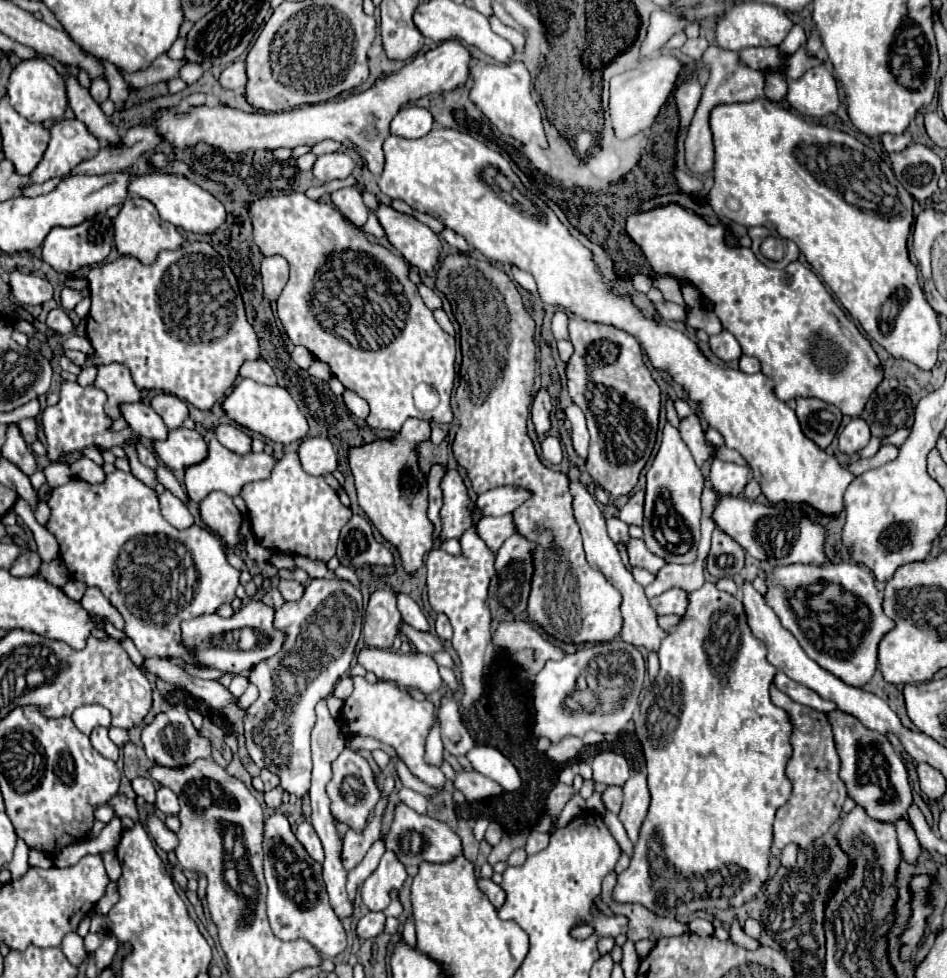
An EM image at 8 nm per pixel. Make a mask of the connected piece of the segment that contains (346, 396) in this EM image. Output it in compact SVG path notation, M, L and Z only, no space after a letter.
M345 390L345 392L343 392L343 402L345 402L347 410L349 410L353 416L357 416L357 418L361 418L361 420L367 418L367 414L369 414L369 404L367 404L363 398L359 398L357 394Z

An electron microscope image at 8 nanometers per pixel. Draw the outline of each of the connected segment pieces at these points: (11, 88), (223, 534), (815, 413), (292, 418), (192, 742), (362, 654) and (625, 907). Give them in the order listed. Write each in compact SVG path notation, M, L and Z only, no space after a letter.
M43 58L33 60L21 60L9 74L7 80L7 98L9 104L29 122L49 122L63 116L67 108L67 96L65 96L65 80L63 76Z
M211 492L199 504L205 526L215 532L229 548L245 548L245 536L241 534L241 512L225 492Z
M797 398L797 418L807 438L811 438L819 448L827 448L837 434L841 424L841 410L819 398Z
M243 378L235 386L235 390L223 400L221 408L233 422L249 428L251 432L257 432L257 434L269 438L271 442L279 442L279 444L291 444L295 440L301 440L307 436L307 430L309 430L307 418L297 408L297 404L289 396L289 392L281 386L263 386L263 384L257 384L255 380Z
M177 706L171 708L167 712L159 712L151 724L147 724L141 732L141 742L145 746L145 752L149 756L149 760L161 764L161 766L185 766L197 758L207 758L211 754L211 746L209 742L197 734L197 730L193 728L189 716L187 716L187 708Z
M367 646L359 650L357 662L367 672L373 672L379 680L393 680L401 688L415 686L425 694L431 694L433 690L441 688L437 664L427 654L399 654L393 650L379 650Z
M609 872L603 880L601 896L615 914L623 914L629 918L629 930L627 930L629 940L633 940L633 942L639 942L639 940L657 942L663 936L681 936L689 930L687 924L683 924L675 918L659 918L643 906L613 902L611 900L611 886L615 886L615 882L617 882L617 874Z

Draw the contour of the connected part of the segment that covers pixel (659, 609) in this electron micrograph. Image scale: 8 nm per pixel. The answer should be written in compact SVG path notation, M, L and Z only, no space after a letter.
M671 588L651 600L651 608L657 612L657 616L675 614L683 616L687 608L687 594L681 588Z

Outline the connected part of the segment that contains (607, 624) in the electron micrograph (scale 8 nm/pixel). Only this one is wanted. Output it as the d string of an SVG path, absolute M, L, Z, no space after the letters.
M461 252L449 254L437 268L435 286L447 296L455 320L461 326L463 362L459 370L459 386L455 390L455 400L459 408L459 430L451 446L453 456L457 464L465 468L467 478L471 480L475 492L487 492L499 486L529 488L529 492L533 492L533 496L525 500L525 504L521 504L517 512L513 512L515 532L525 536L525 540L535 542L533 580L527 604L529 620L539 624L551 638L565 644L611 642L615 636L621 634L621 624L623 624L619 612L621 594L605 580L601 572L589 568L581 546L579 526L573 518L567 476L543 466L527 432L531 388L535 376L535 344L533 344L535 322L523 308L523 300L515 288L515 282L509 278L509 274L493 266L489 260L477 260Z

